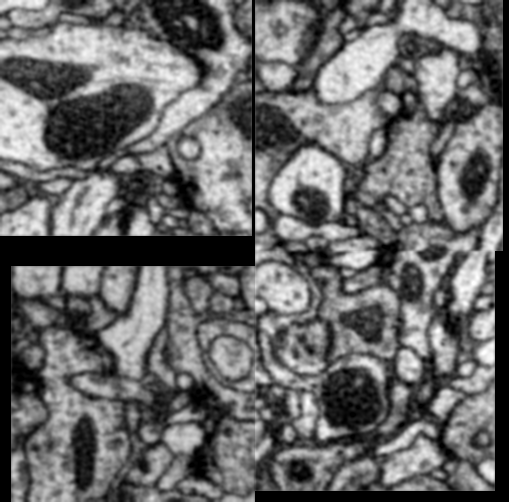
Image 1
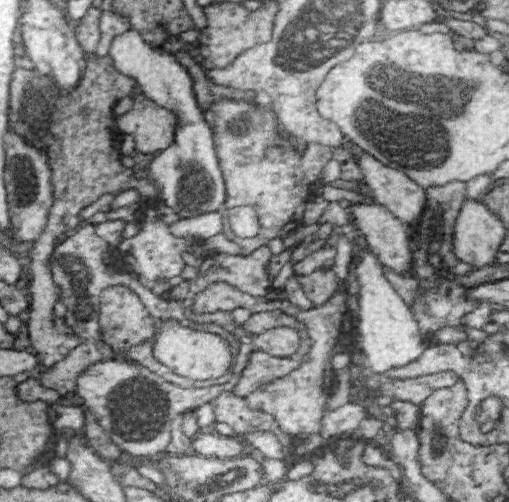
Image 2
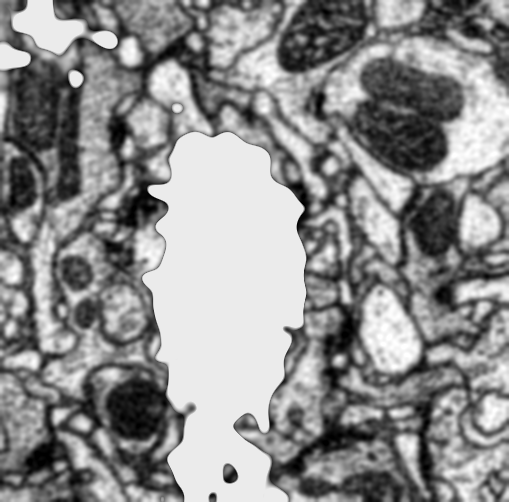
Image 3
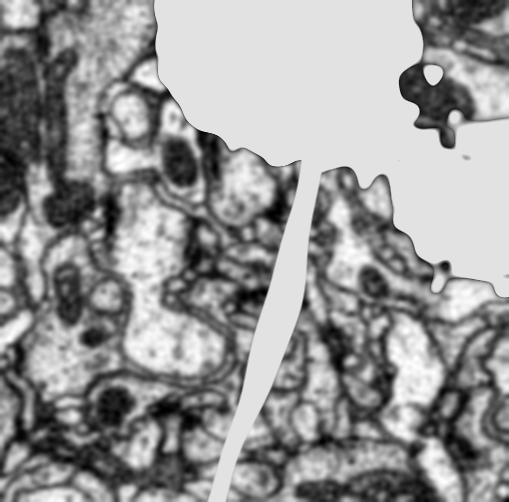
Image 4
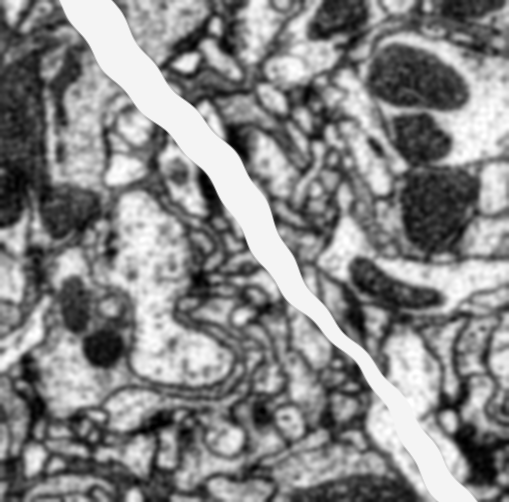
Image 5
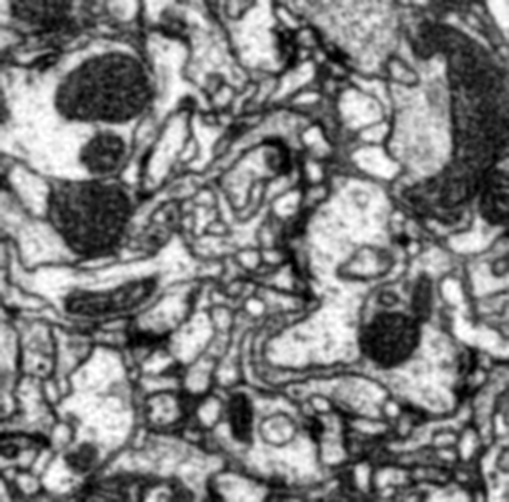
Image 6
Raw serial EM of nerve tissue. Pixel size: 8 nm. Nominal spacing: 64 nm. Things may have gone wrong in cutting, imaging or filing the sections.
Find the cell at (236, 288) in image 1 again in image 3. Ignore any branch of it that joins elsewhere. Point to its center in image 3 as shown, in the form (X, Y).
(325, 263)

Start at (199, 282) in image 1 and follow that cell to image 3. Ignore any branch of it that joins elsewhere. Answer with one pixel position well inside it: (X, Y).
(324, 293)

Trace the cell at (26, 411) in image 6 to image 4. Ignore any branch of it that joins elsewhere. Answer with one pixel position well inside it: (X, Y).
(483, 459)

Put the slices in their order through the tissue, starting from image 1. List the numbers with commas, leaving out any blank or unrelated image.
1, 2, 3, 4, 5, 6

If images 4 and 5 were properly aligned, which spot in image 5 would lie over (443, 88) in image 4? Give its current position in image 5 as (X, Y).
(439, 76)

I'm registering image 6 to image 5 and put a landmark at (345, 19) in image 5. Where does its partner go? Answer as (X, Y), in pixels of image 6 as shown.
(173, 27)

